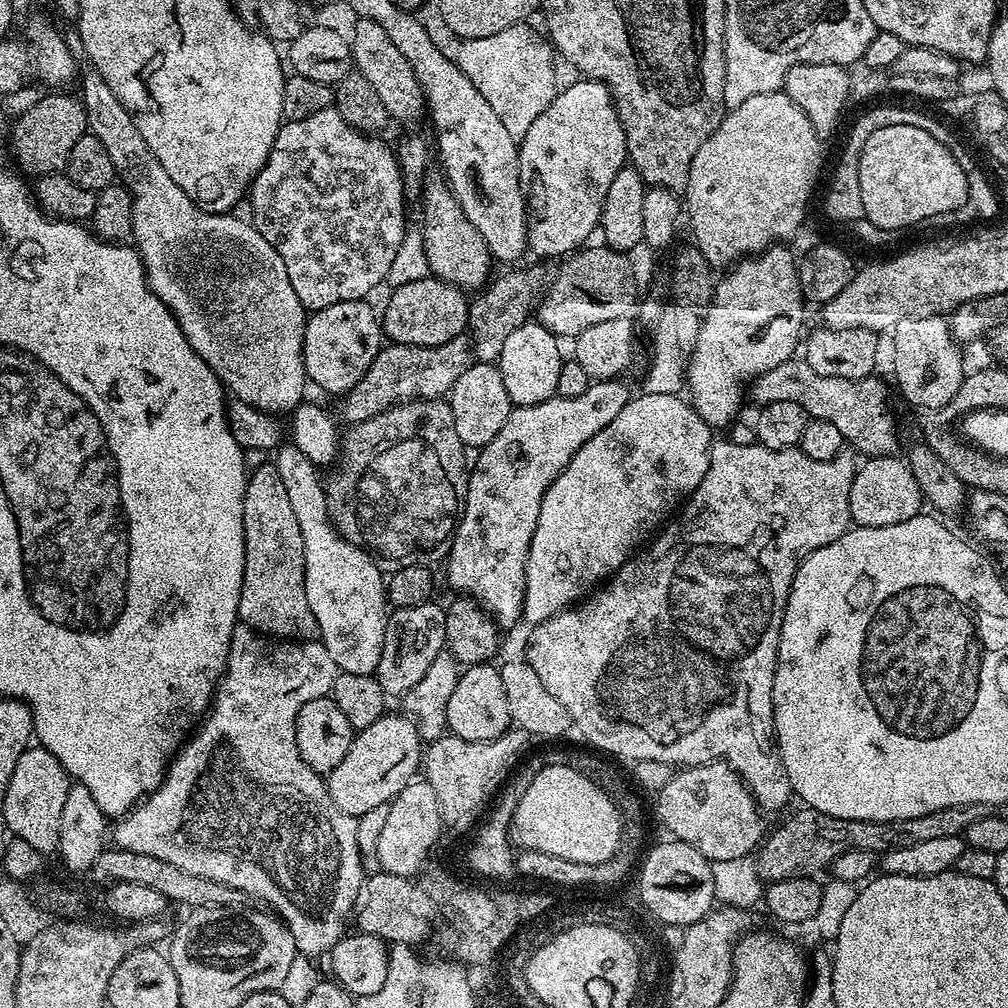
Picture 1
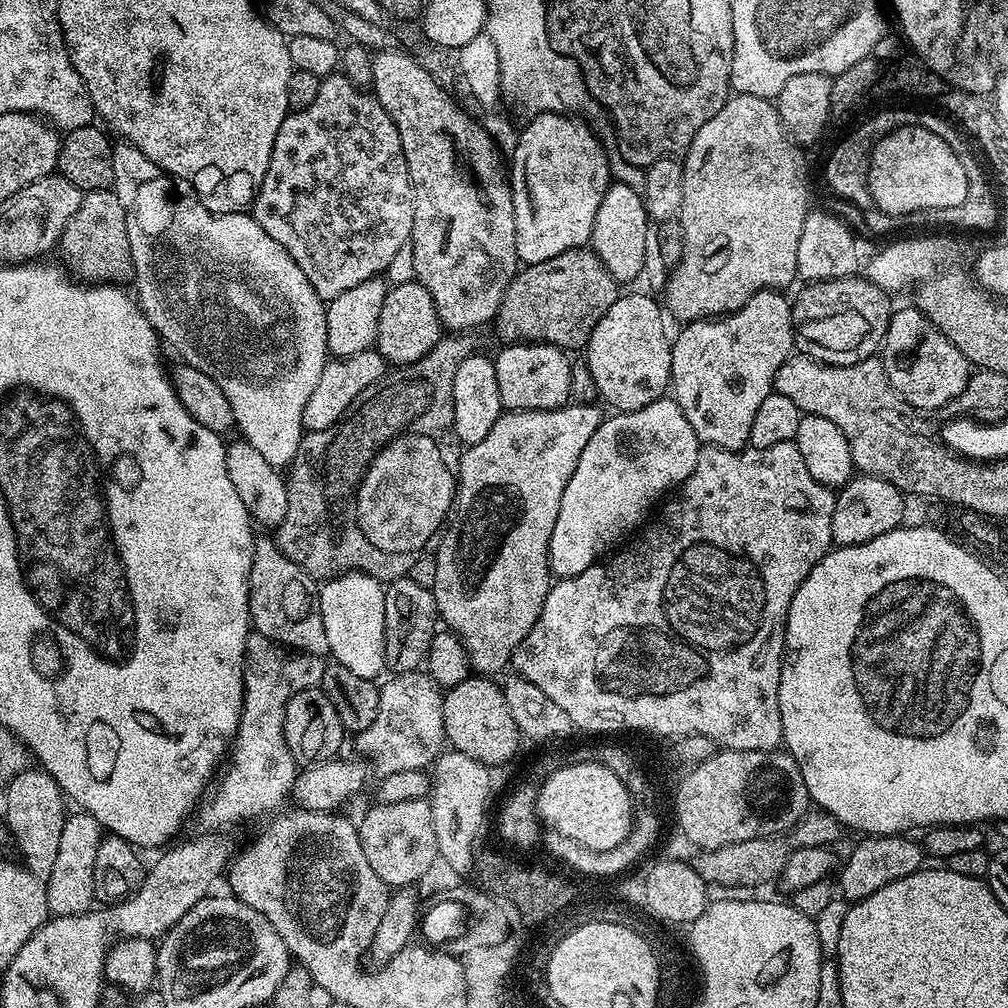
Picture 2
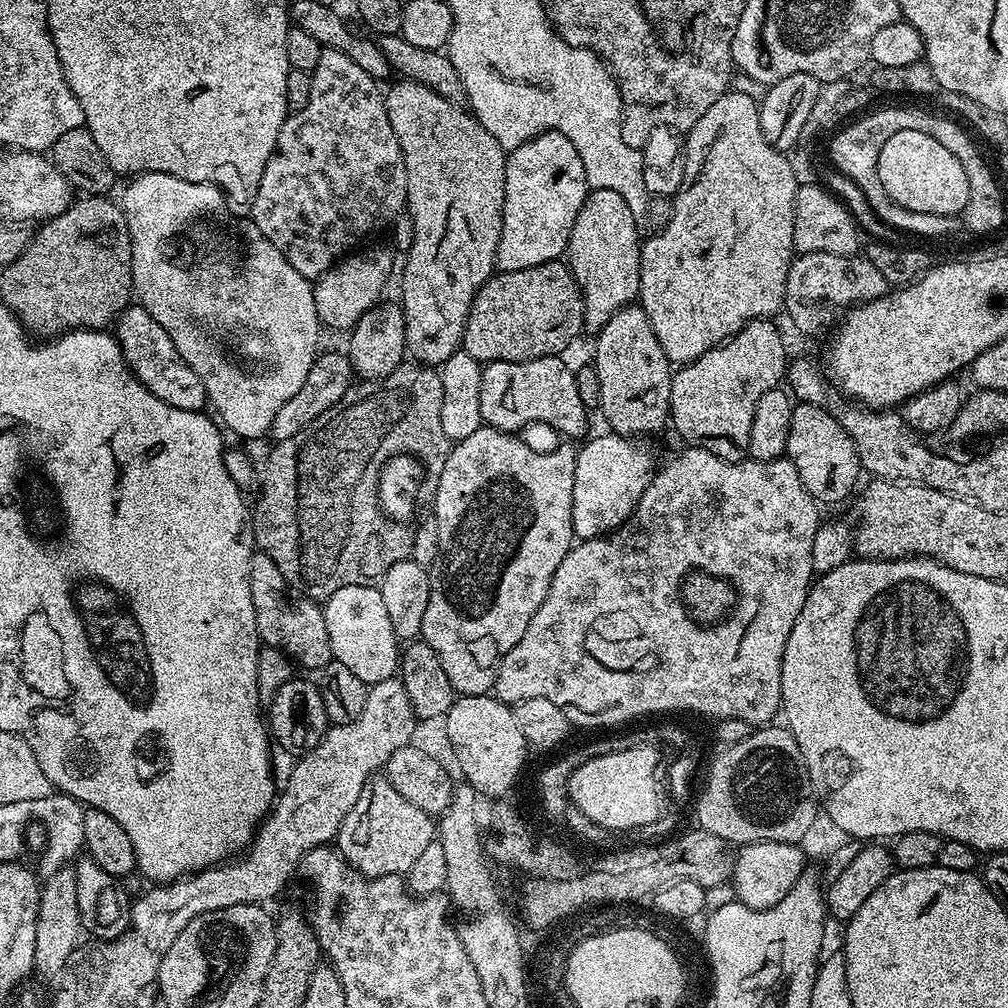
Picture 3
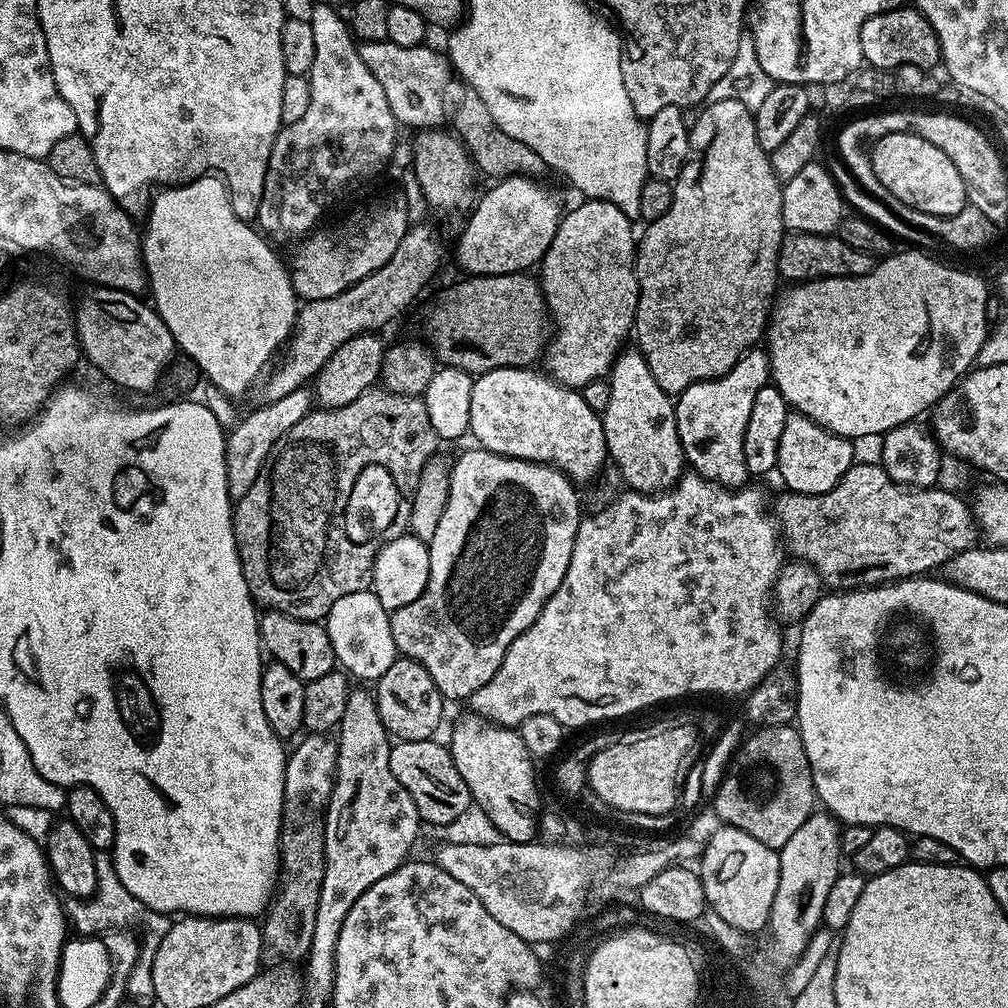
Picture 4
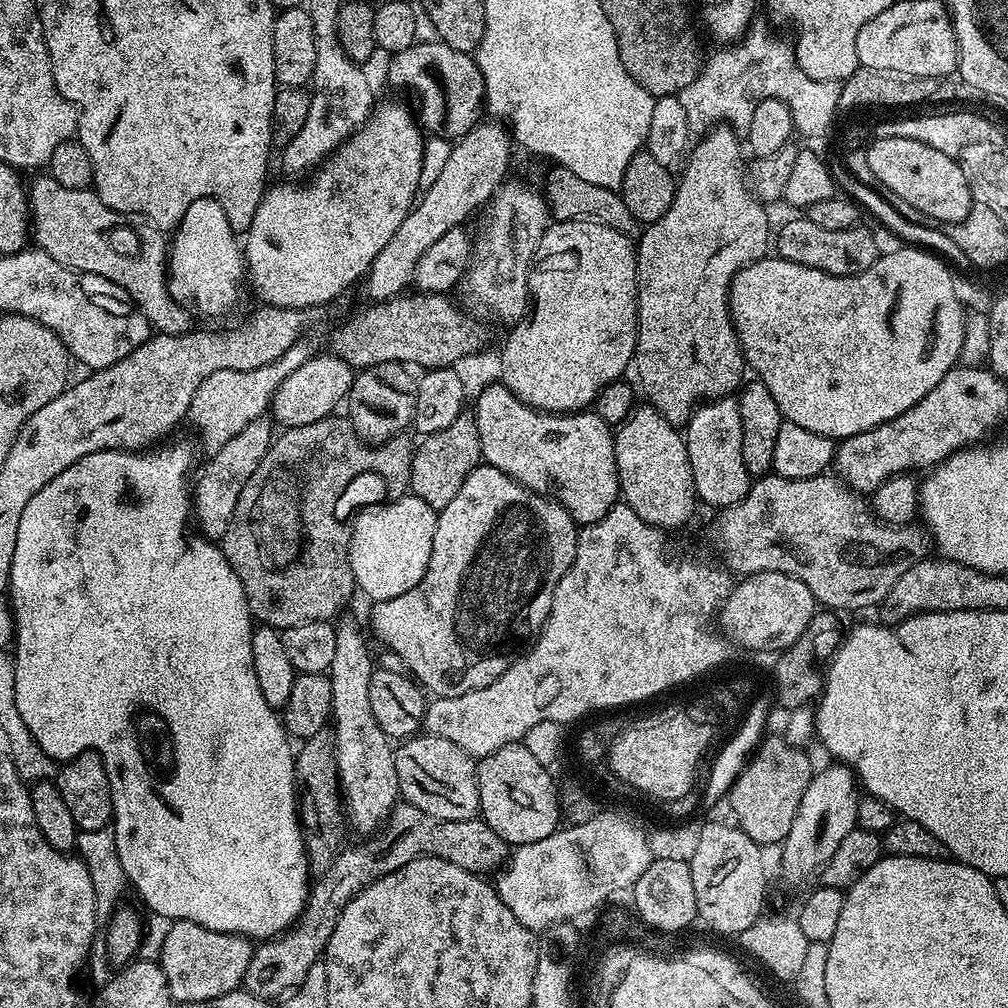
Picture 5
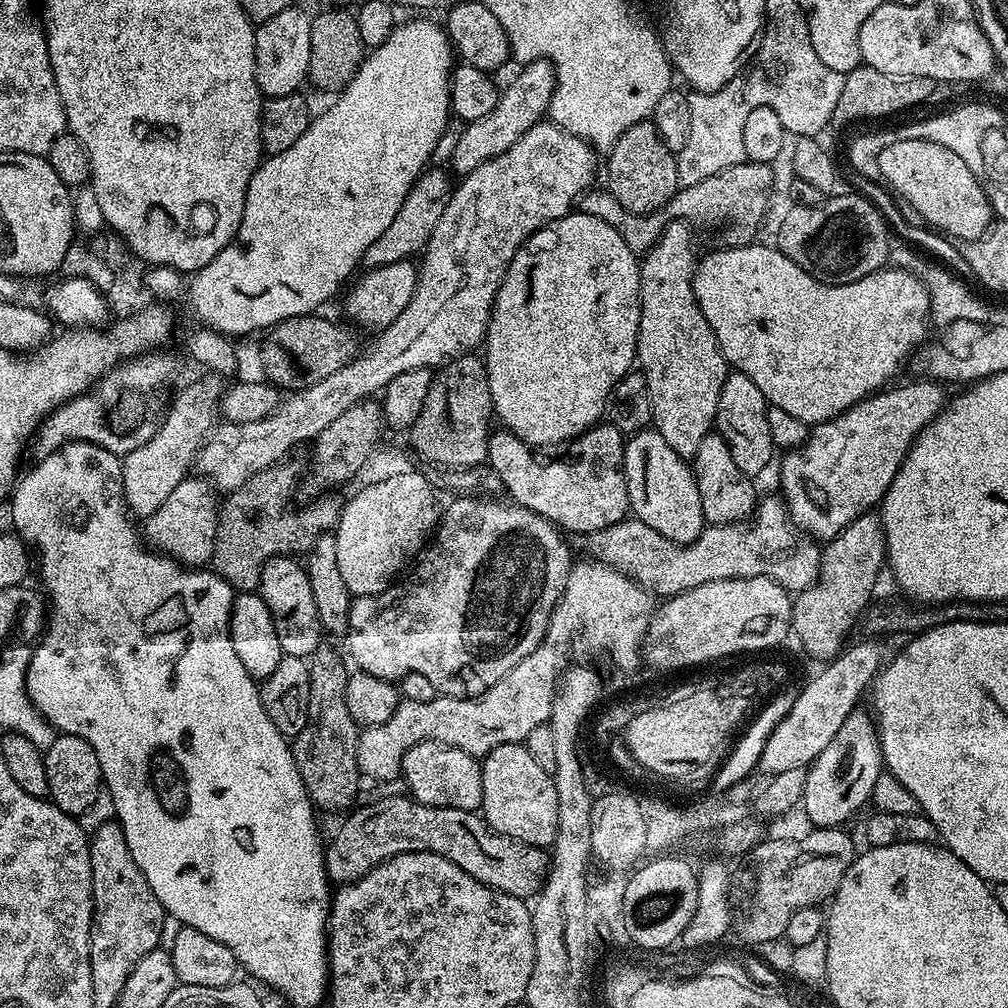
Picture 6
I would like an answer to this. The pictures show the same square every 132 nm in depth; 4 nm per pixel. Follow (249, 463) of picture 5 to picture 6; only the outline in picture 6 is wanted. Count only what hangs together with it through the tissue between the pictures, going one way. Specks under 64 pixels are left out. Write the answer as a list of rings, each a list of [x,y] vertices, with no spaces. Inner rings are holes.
[[[185,478],[176,487],[174,494],[170,494],[170,498],[166,498],[166,502],[162,502],[162,506],[154,510],[154,514],[146,517],[142,532],[155,551],[163,552],[165,556],[180,561],[184,566],[204,566],[211,561],[216,549],[216,535],[220,525],[218,496],[207,480],[192,479]]]

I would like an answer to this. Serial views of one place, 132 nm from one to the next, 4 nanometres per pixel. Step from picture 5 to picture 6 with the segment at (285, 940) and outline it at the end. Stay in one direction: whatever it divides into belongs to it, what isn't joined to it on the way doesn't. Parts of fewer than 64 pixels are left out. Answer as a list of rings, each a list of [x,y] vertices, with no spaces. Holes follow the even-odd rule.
[[[408,794],[373,801],[365,808],[349,811],[343,817],[344,825],[337,830],[336,837],[327,841],[324,868],[333,885],[352,884],[371,868],[398,854],[429,852],[442,854],[442,858],[466,870],[470,878],[507,896],[532,898],[544,887],[550,867],[549,853],[495,832],[479,811],[420,804]]]

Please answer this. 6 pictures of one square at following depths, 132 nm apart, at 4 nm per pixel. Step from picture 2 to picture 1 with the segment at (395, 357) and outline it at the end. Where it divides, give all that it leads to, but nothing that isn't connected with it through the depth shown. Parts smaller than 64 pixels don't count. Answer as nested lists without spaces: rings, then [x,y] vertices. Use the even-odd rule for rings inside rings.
[[[426,274],[420,281],[392,288],[390,294],[392,297],[384,312],[382,308],[382,332],[393,344],[442,346],[442,342],[450,342],[450,338],[468,328],[469,297],[465,289],[456,288],[445,280]]]

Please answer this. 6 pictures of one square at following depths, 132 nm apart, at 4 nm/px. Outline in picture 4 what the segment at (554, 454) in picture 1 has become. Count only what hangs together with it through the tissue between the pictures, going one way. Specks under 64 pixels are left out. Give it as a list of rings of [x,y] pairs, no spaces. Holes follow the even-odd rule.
[[[464,456],[454,460],[451,470],[450,496],[447,498],[446,509],[442,512],[441,521],[438,522],[437,532],[427,543],[430,554],[430,578],[427,580],[426,590],[414,602],[393,609],[391,613],[391,629],[394,638],[398,638],[396,646],[402,646],[399,655],[408,656],[414,662],[426,666],[426,671],[434,674],[434,686],[438,686],[438,690],[449,701],[467,701],[475,692],[482,690],[482,686],[486,686],[486,682],[490,682],[490,678],[494,678],[494,674],[502,666],[502,662],[506,658],[506,650],[510,650],[510,642],[514,642],[514,638],[518,638],[518,634],[522,634],[535,622],[538,614],[542,614],[546,602],[566,578],[566,566],[570,566],[570,554],[574,550],[578,526],[582,519],[580,496],[576,493],[578,491],[577,485],[569,480],[564,472],[560,472],[551,464],[512,459],[509,456],[493,457],[490,462],[492,463],[489,466],[468,466],[468,460]],[[514,612],[516,612],[516,628],[508,628],[510,616]],[[460,628],[472,628],[474,632],[460,634]]]

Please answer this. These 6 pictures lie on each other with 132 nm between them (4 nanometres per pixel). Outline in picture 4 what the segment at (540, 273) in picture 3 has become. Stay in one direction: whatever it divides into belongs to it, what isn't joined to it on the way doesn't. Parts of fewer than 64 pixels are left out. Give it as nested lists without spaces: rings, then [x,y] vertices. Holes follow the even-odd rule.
[[[528,272],[468,276],[461,284],[454,285],[433,306],[428,322],[432,334],[430,346],[435,359],[441,365],[473,374],[489,372],[495,368],[527,368],[535,365],[541,359],[550,339],[550,318],[544,301],[544,290],[540,286],[539,279]]]

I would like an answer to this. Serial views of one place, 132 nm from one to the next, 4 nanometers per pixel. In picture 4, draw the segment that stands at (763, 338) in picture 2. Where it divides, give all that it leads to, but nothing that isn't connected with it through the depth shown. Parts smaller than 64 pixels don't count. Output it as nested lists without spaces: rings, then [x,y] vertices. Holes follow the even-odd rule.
[[[763,347],[749,350],[726,374],[713,380],[694,382],[675,397],[678,438],[682,442],[687,467],[695,475],[718,482],[727,488],[742,488],[749,483],[744,439],[750,406],[758,390],[769,387],[772,359]]]

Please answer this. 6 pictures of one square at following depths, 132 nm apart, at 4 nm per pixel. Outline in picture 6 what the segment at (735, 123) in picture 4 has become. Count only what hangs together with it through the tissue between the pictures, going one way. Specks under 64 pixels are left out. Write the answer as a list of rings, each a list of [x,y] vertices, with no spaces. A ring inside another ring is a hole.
[[[683,222],[668,224],[658,242],[643,253],[640,260],[640,329],[636,335],[638,368],[646,378],[652,403],[651,427],[666,438],[666,446],[670,446],[674,454],[686,461],[698,454],[702,438],[713,431],[718,398],[730,371],[730,365],[714,338],[714,330],[710,330],[710,322],[706,322],[694,298],[692,276],[696,272],[698,255],[692,245],[692,232],[693,229]]]

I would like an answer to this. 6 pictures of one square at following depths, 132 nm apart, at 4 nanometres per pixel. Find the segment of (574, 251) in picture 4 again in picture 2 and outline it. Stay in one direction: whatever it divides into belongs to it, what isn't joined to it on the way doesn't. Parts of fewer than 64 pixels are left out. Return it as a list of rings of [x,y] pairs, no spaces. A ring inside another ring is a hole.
[[[619,182],[609,183],[606,194],[598,206],[598,214],[594,214],[594,230],[590,241],[591,251],[595,252],[601,266],[616,280],[617,285],[624,286],[631,280],[639,281],[643,270],[646,238],[650,235],[648,211],[644,209],[644,198],[639,191]]]

